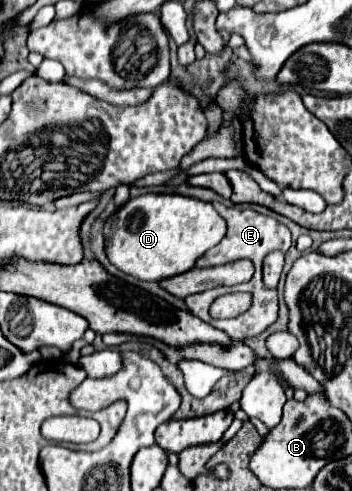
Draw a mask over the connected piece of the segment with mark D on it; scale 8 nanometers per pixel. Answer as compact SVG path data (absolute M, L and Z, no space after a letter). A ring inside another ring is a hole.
M144 193L138 197L128 199L122 207L118 207L106 221L104 221L104 241L106 241L106 255L112 265L116 265L122 273L136 277L140 281L162 281L174 275L180 275L194 267L194 261L202 257L208 249L218 245L226 235L226 221L214 211L212 203L174 195L174 193Z

